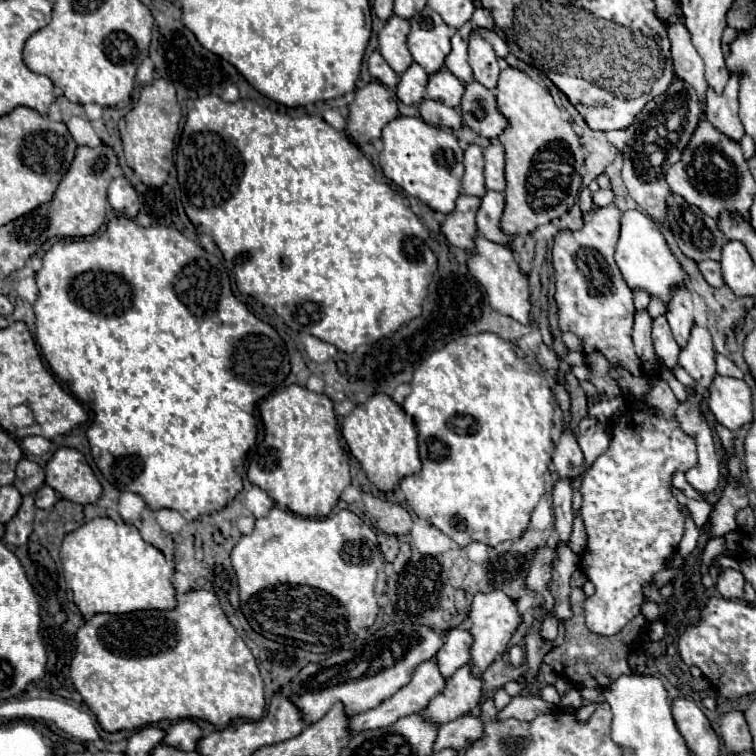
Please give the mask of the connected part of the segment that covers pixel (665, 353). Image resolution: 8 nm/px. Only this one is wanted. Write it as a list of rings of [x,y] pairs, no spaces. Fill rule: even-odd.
[[[657,317],[653,321],[653,345],[655,345],[655,353],[657,357],[663,361],[663,365],[667,369],[677,365],[677,357],[679,357],[679,345],[675,343],[671,331],[669,331],[669,323],[665,317]]]

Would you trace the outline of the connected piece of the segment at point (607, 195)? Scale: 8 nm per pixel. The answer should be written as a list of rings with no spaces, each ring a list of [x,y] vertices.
[[[599,189],[595,195],[593,195],[593,203],[595,203],[595,207],[593,207],[593,211],[595,209],[599,209],[599,207],[605,207],[605,205],[609,205],[611,201],[613,201],[613,191],[611,189]]]

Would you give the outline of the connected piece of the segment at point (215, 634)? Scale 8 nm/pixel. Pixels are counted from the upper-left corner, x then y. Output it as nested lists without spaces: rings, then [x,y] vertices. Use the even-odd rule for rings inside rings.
[[[195,589],[179,593],[177,603],[173,611],[95,615],[77,631],[71,679],[105,731],[135,731],[157,721],[173,719],[205,719],[213,725],[227,725],[237,717],[253,721],[263,717],[265,697],[257,661],[225,617],[219,599],[205,589]]]

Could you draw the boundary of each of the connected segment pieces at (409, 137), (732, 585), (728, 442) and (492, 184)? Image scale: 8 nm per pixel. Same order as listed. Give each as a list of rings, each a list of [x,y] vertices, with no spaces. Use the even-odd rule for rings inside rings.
[[[397,117],[383,129],[383,151],[379,155],[379,165],[385,177],[397,183],[403,191],[419,197],[433,211],[443,215],[455,209],[455,201],[461,193],[461,177],[465,171],[463,149],[457,137],[441,127],[427,125],[423,119]]]
[[[725,569],[725,573],[719,575],[717,581],[717,591],[725,599],[743,599],[743,587],[745,587],[745,577],[735,571],[735,569]]]
[[[717,423],[717,427],[715,427],[715,431],[717,431],[717,435],[721,437],[721,443],[723,443],[723,447],[727,449],[727,453],[731,453],[731,451],[733,451],[733,431],[729,431],[727,427],[723,427],[723,425],[719,425],[719,423]]]
[[[493,139],[489,147],[485,147],[485,185],[493,191],[505,191],[505,157],[503,145],[499,139]]]

